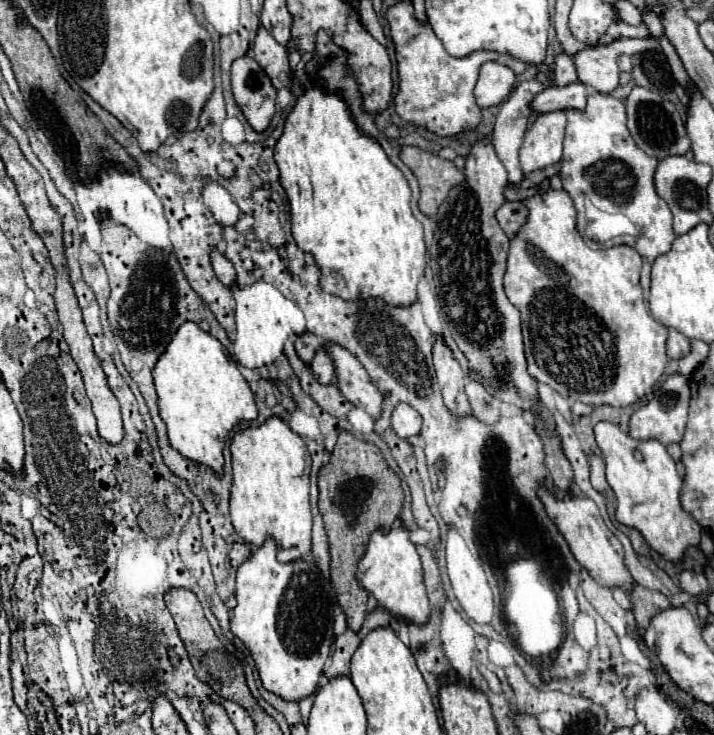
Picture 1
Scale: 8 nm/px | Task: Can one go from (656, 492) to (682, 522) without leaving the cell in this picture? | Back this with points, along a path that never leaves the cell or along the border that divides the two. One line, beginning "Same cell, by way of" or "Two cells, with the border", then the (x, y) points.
Same cell, by way of (671, 507)

